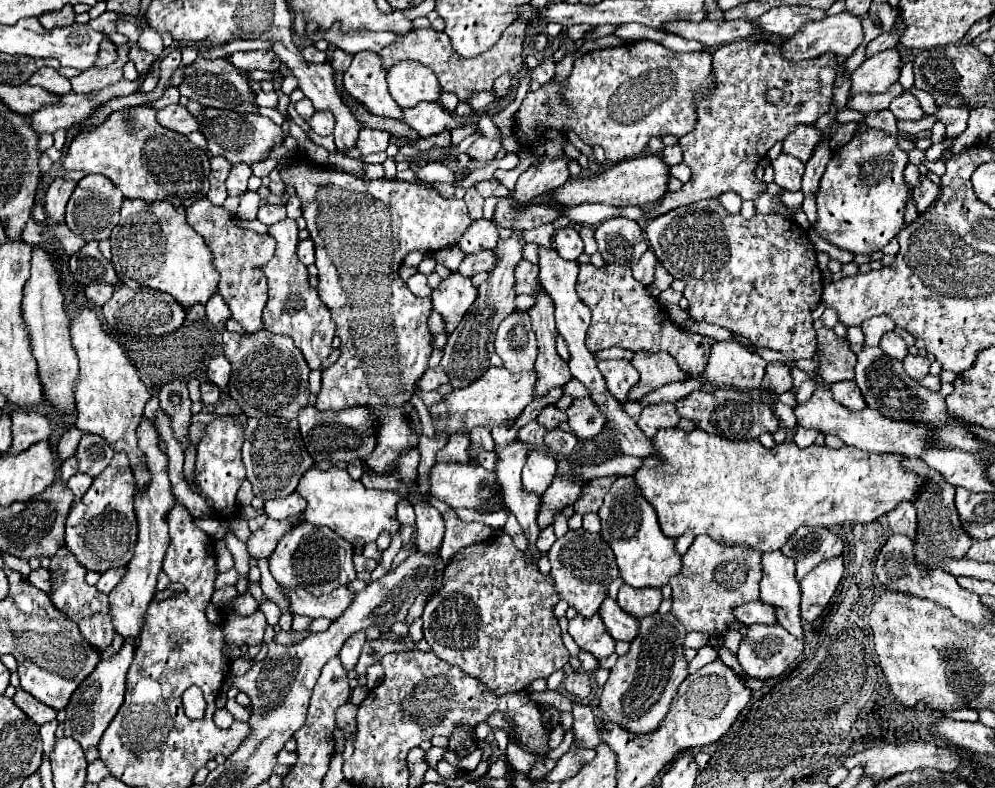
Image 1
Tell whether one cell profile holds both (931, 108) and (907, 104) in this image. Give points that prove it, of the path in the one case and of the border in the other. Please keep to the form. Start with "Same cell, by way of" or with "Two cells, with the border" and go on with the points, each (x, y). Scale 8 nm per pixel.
Two cells, with the border (909, 91), (919, 100), (920, 106), (922, 110), (924, 110), (926, 115)

